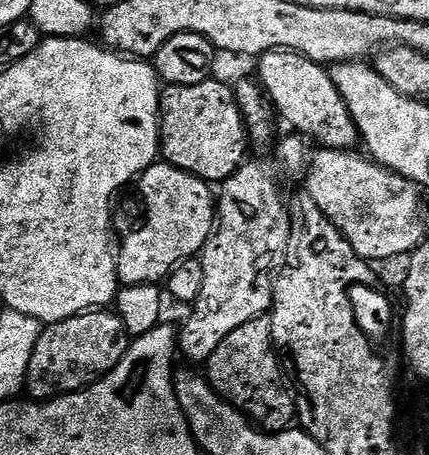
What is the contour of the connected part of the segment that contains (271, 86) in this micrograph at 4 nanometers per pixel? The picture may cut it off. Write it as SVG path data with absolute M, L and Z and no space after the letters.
M282 50L258 57L257 64L258 83L262 85L282 123L284 120L291 130L302 134L308 141L316 140L316 145L324 148L350 152L360 147L359 128L353 122L345 106L345 98L341 98L330 71L324 65L313 62L308 56Z

